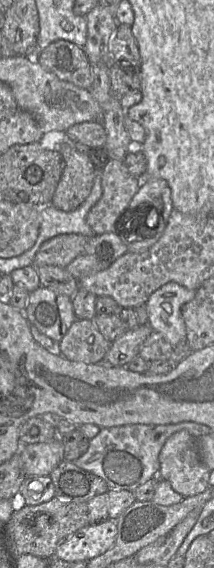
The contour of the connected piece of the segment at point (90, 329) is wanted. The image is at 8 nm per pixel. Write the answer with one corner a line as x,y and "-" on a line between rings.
76,319
59,342
59,349
69,360
98,364
104,363
110,344
93,320

